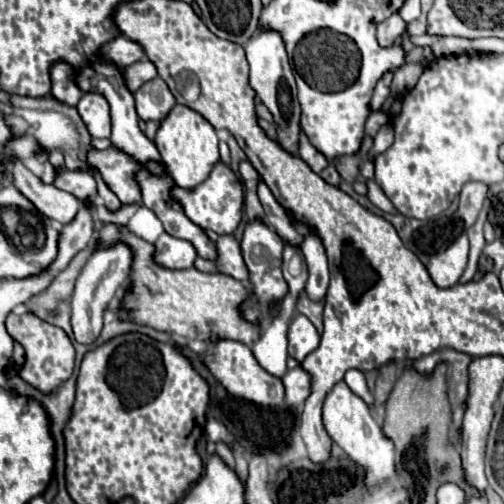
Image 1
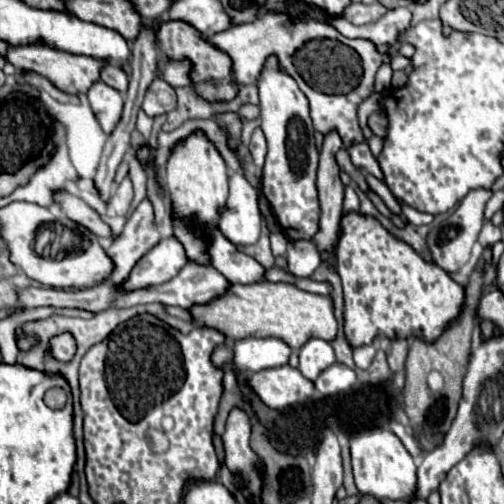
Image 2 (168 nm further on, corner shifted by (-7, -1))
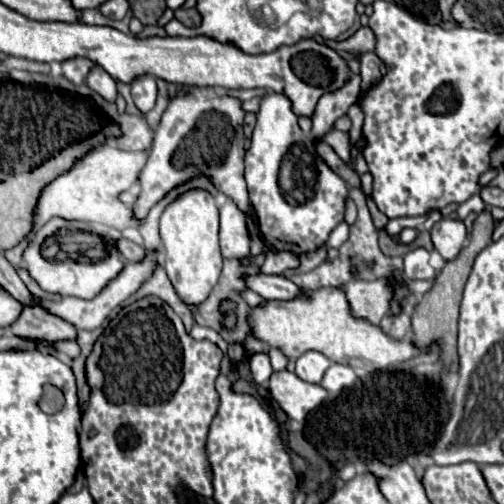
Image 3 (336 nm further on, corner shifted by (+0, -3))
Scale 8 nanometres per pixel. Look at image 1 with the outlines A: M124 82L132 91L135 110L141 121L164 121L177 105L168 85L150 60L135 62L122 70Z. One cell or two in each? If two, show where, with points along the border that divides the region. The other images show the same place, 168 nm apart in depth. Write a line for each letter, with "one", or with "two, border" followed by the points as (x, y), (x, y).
A: two, border (157, 75), (146, 81), (133, 94)

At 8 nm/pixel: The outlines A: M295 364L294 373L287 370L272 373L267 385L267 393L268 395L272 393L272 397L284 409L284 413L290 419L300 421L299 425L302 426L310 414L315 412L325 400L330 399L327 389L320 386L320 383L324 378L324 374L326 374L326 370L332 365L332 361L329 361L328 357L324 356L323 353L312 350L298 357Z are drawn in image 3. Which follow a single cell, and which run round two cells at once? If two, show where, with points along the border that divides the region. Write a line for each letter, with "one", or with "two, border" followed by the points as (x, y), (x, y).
A: two, border (295, 371), (302, 380), (319, 384)

